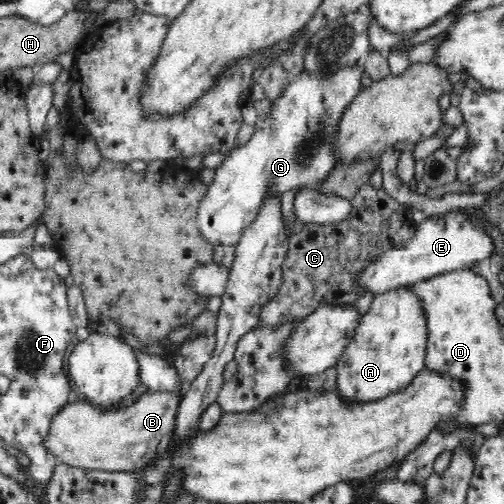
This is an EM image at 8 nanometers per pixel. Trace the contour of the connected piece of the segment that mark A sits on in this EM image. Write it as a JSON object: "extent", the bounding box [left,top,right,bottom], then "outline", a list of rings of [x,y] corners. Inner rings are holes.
{"extent":[337,285,428,401],"outline":[[[411,285],[375,295],[368,312],[360,318],[352,343],[337,362],[337,390],[348,401],[373,401],[402,390],[425,367],[428,350],[428,317],[422,297]]]}

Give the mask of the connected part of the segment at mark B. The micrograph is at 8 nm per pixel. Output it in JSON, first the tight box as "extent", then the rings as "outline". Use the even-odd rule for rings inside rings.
{"extent":[46,388,185,474],"outline":[[[184,388],[168,390],[148,389],[140,394],[130,406],[122,406],[112,412],[104,412],[92,403],[80,397],[74,397],[56,414],[52,420],[52,428],[48,434],[46,445],[56,455],[58,463],[66,463],[81,469],[106,470],[108,472],[131,472],[142,474],[148,470],[156,456],[160,455],[163,445],[167,444],[173,430],[176,428],[176,414],[185,394]]]}

